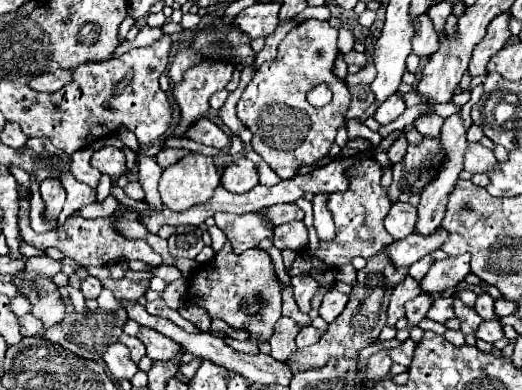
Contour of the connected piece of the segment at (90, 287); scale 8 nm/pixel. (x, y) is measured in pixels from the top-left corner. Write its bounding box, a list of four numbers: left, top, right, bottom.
[80,277,102,299]

